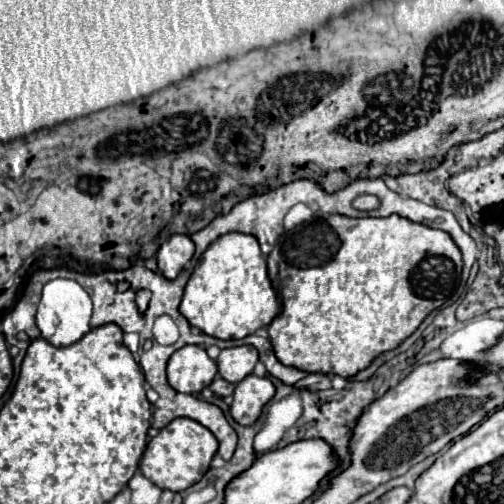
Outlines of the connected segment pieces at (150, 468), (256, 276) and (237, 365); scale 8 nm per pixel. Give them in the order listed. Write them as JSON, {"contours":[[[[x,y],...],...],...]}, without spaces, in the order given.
{"contours":[[[[174,418],[148,442],[144,456],[140,460],[140,470],[162,490],[182,492],[196,484],[208,472],[210,460],[216,454],[216,450],[218,442],[206,426],[192,418]]],[[[230,232],[226,236],[220,236],[214,244],[210,244],[210,248],[198,260],[198,264],[184,288],[180,312],[192,326],[200,328],[208,336],[222,338],[222,340],[244,338],[248,334],[254,334],[258,328],[268,326],[274,320],[274,316],[278,314],[278,300],[276,300],[276,292],[270,284],[268,272],[266,272],[266,256],[260,252],[258,240],[254,236],[242,236],[240,232]]],[[[234,346],[224,348],[216,360],[218,372],[224,380],[238,384],[248,374],[252,374],[254,364],[258,362],[258,352],[254,346]]]]}

